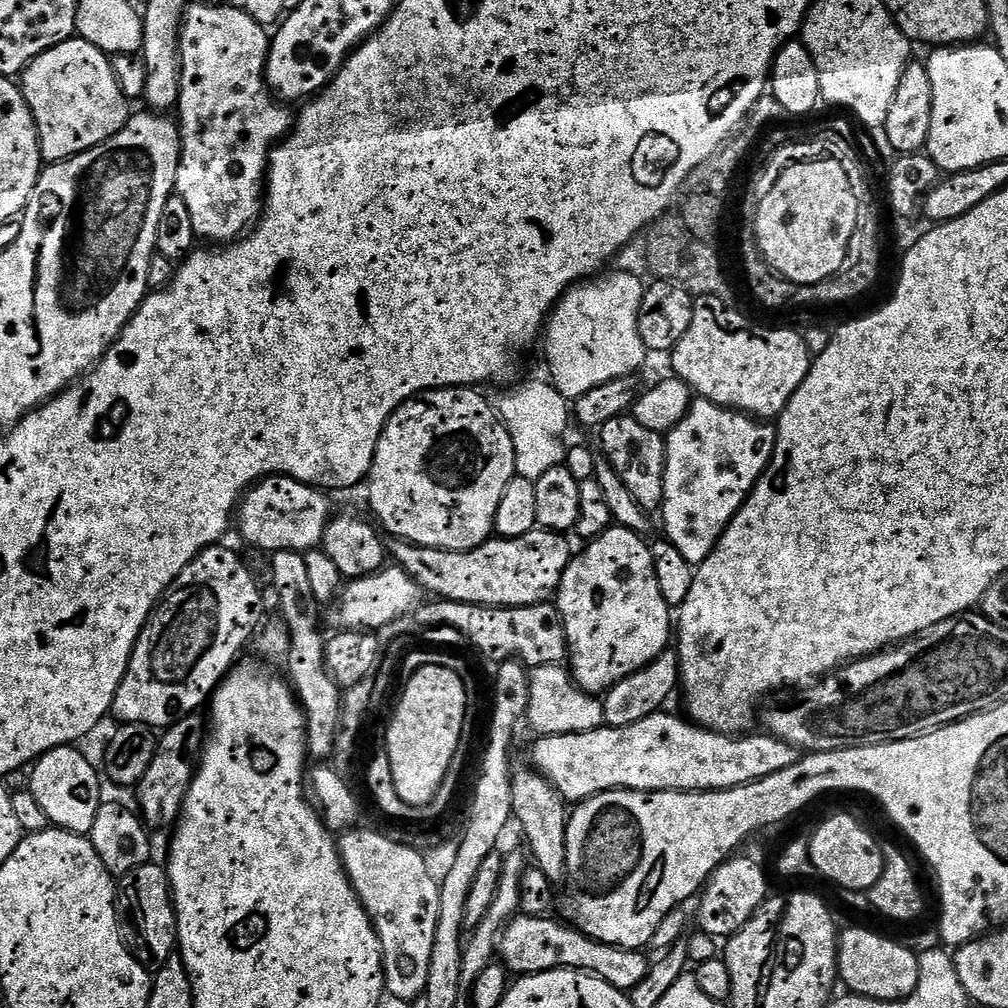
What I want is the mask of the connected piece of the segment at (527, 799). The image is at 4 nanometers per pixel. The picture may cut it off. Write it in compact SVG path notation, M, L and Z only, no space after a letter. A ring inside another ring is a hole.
M525 766L524 769L513 771L512 773L512 815L514 817L515 823L520 823L522 827L524 827L524 836L528 839L528 848L527 851L530 853L532 851L532 856L534 859L535 867L540 868L542 870L542 874L546 874L546 878L552 883L552 885L556 886L567 877L568 871L566 870L566 830L568 829L568 818L569 813L564 812L564 807L566 807L565 801L556 793L556 788L554 785L548 781L544 776L541 776L539 772L533 770L531 767Z

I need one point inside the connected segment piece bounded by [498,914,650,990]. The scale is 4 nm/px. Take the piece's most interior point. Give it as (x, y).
(528, 945)

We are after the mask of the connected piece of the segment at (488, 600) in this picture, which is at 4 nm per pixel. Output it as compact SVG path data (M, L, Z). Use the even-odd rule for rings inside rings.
M537 530L527 532L518 538L489 538L485 544L469 552L447 552L437 548L423 548L417 544L409 544L406 540L389 539L386 552L395 563L414 582L419 584L425 593L433 592L433 597L442 600L457 600L463 604L484 604L488 608L521 608L551 601L560 590L562 574L572 560L574 548L568 545L569 537L558 532Z

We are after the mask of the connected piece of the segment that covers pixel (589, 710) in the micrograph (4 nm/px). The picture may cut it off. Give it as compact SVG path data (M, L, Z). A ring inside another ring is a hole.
M559 664L538 666L528 673L530 702L526 717L527 727L532 727L540 736L589 732L604 724L603 703L593 693L585 692L572 679L571 671Z

